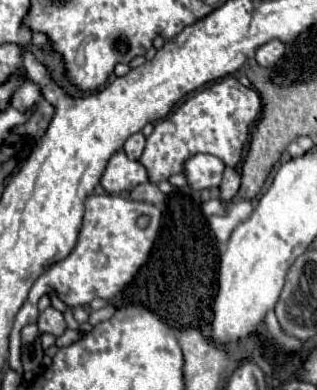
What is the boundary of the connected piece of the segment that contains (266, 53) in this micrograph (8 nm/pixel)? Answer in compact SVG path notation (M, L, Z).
M270 41L270 43L262 45L262 47L256 51L256 61L258 61L258 65L262 65L262 67L270 67L270 65L274 65L282 55L284 55L284 43L280 43L280 41Z

